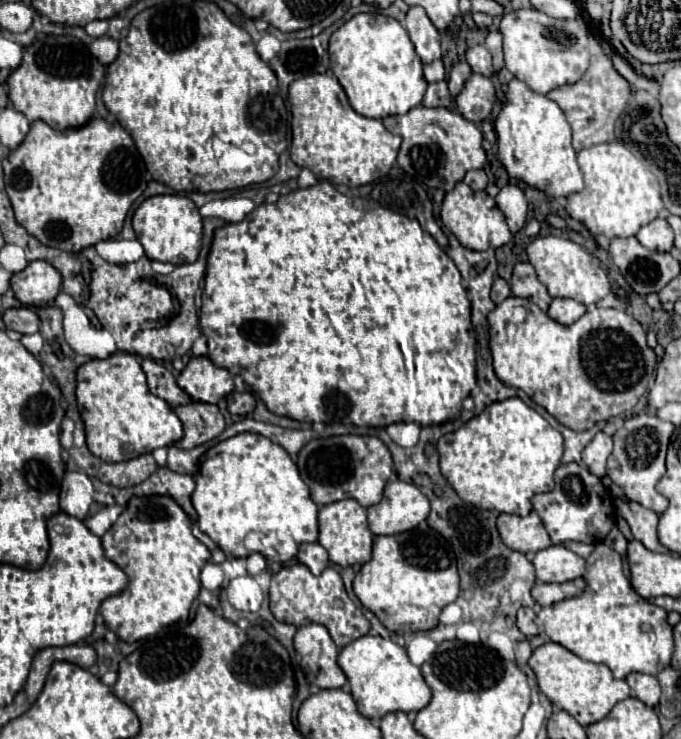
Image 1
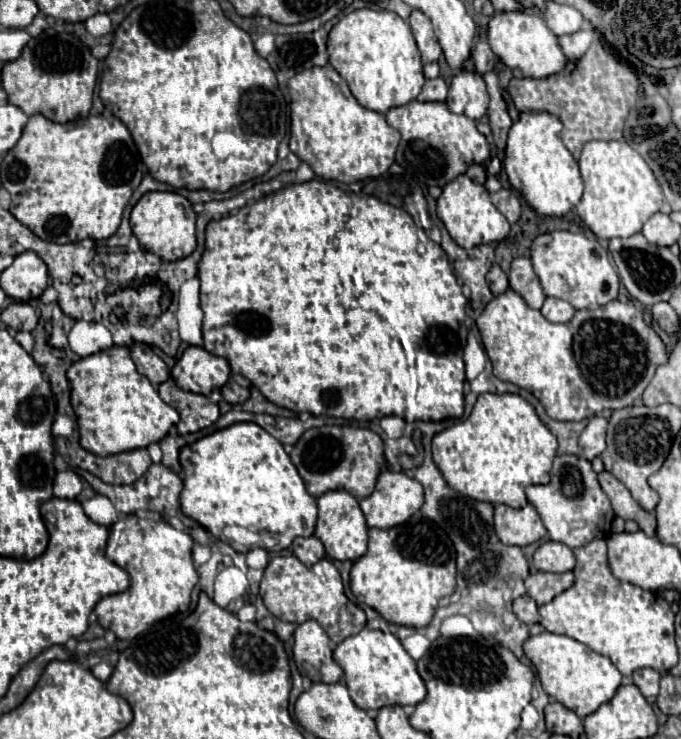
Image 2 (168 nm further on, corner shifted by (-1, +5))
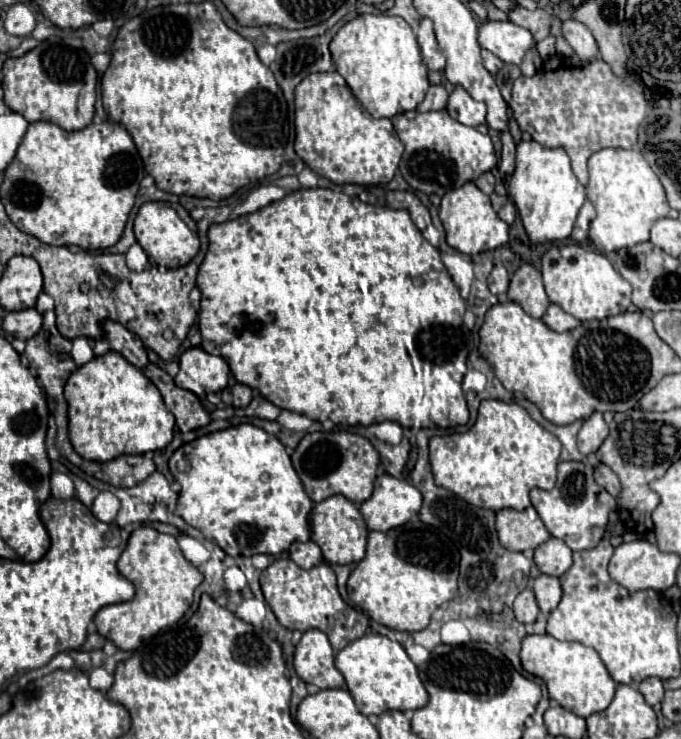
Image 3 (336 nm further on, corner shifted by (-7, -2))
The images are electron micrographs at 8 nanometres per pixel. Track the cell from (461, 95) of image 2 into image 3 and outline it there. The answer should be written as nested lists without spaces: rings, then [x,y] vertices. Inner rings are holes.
[[[455,87],[453,93],[449,95],[449,101],[447,101],[447,111],[449,115],[463,123],[463,125],[471,125],[471,127],[477,127],[481,123],[485,123],[485,113],[487,113],[487,107],[479,101],[475,101],[463,87]]]

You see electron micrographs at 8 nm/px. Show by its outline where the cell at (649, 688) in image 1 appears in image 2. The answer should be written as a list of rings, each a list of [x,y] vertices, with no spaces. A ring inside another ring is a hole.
[[[641,668],[641,670],[635,670],[631,680],[633,684],[641,690],[641,694],[649,700],[649,702],[655,702],[657,698],[657,692],[659,692],[659,678],[661,674],[657,670],[651,670],[651,668]]]

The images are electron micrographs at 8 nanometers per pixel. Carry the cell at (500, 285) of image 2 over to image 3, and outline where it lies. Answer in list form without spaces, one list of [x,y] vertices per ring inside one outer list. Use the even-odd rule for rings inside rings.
[[[495,265],[487,281],[489,291],[491,291],[493,295],[503,295],[503,293],[507,293],[507,287],[509,287],[510,283],[510,274],[503,265]]]

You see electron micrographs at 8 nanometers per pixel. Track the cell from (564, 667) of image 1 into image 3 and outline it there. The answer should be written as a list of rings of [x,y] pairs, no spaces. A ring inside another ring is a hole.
[[[527,635],[521,641],[521,665],[527,673],[543,679],[549,697],[555,699],[563,709],[575,715],[589,717],[593,713],[605,711],[613,701],[617,683],[611,679],[601,657],[595,649],[573,641],[557,641],[551,635]]]

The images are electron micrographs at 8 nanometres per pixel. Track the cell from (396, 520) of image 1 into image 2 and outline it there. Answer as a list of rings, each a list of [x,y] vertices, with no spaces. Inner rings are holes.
[[[383,470],[377,478],[375,492],[361,500],[361,510],[369,528],[389,530],[419,512],[423,500],[423,486],[417,480],[403,472]]]

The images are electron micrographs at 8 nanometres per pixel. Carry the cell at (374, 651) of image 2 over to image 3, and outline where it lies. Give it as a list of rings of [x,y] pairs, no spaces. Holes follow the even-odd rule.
[[[365,633],[363,637],[351,641],[345,649],[337,653],[335,667],[345,677],[347,689],[363,715],[379,715],[393,709],[421,709],[429,701],[429,695],[417,675],[415,663],[397,641],[391,641],[385,635]]]

